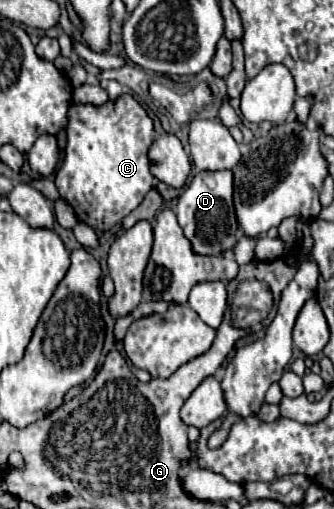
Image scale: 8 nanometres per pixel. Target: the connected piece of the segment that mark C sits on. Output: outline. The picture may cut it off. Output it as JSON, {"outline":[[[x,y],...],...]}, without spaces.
{"outline":[[[123,93],[117,101],[107,101],[103,105],[71,105],[67,113],[67,147],[59,169],[55,171],[55,185],[59,195],[75,209],[79,221],[87,223],[97,231],[109,231],[117,227],[153,187],[149,149],[155,143],[153,119],[135,101],[133,95]]]}

